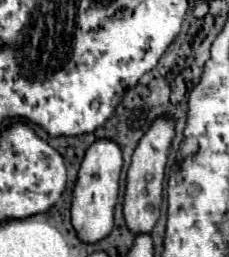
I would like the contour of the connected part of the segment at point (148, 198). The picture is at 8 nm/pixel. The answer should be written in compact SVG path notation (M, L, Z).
M156 119L152 123L152 129L148 129L148 133L140 139L134 155L132 155L132 163L128 167L126 173L126 193L124 193L124 203L122 203L122 211L124 211L124 219L126 219L126 227L134 233L150 233L154 223L158 221L160 215L160 205L162 205L162 179L164 179L164 163L168 157L168 149L170 149L170 141L174 137L174 125L172 119Z

